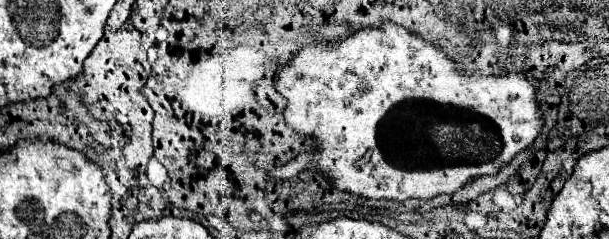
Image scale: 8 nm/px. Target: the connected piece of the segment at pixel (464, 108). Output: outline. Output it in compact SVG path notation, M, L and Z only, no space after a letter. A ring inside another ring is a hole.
M384 20L380 28L362 28L354 30L348 38L340 42L320 42L320 44L310 44L302 46L288 62L280 66L280 72L276 76L276 90L284 94L288 100L284 114L286 124L300 136L314 138L316 140L316 150L308 154L298 154L290 162L286 162L282 168L276 168L272 176L276 180L288 180L298 176L302 170L320 170L326 174L328 182L332 182L334 188L364 196L364 198L376 198L376 200L396 200L404 202L408 198L418 198L418 200L430 200L440 194L454 194L462 186L470 184L474 178L486 176L486 174L498 174L498 170L506 164L512 162L512 158L526 150L534 140L540 136L542 126L544 126L544 114L538 104L538 80L530 78L522 72L510 72L506 76L476 76L476 74L466 74L456 66L456 62L436 44L422 40L416 32L406 30L390 20Z

